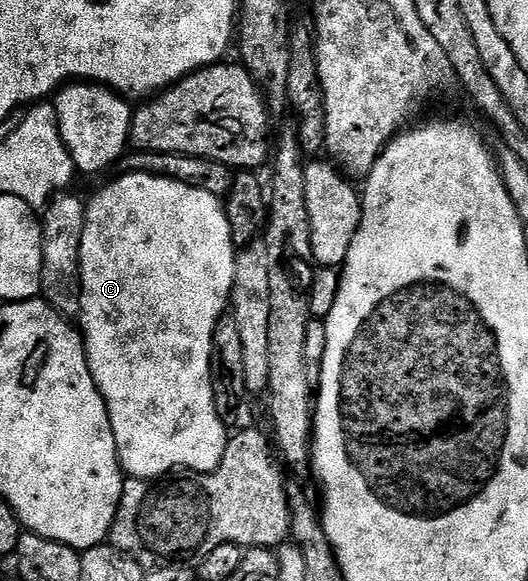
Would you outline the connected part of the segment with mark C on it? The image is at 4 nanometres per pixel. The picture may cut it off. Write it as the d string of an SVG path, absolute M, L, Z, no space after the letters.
M127 171L126 176L122 176L119 180L111 182L107 188L102 188L95 194L86 204L86 225L84 226L84 234L82 235L82 245L80 246L80 266L82 267L82 310L80 313L80 331L86 341L86 357L88 358L88 366L92 378L96 382L96 386L100 390L100 394L106 403L108 410L108 418L112 422L112 434L116 438L116 450L118 451L118 460L122 463L123 473L127 477L137 478L139 480L154 480L162 478L165 472L170 472L173 468L186 468L187 473L197 474L199 472L212 472L218 469L222 459L224 458L224 450L226 449L226 441L228 439L227 425L222 423L220 414L216 414L216 402L214 401L214 391L212 390L210 359L214 355L214 335L216 334L216 326L220 322L222 316L227 315L228 309L231 307L230 295L234 290L234 279L236 278L236 249L232 242L232 230L228 226L228 218L223 201L219 197L208 194L205 190L196 190L192 186L188 186L184 182L176 182L169 180L163 176L153 176L147 172Z

